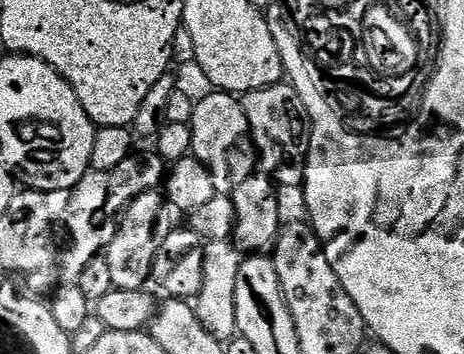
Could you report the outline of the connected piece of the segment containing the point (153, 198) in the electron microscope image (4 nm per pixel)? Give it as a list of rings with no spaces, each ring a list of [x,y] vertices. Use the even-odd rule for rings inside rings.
[[[148,190],[135,196],[121,215],[115,236],[104,251],[104,258],[111,267],[111,280],[115,290],[145,290],[153,277],[155,256],[159,256],[159,247],[163,240],[175,229],[175,211],[169,205],[169,199],[157,190]]]

